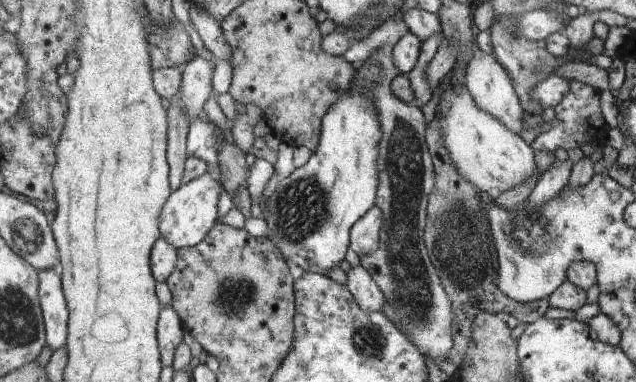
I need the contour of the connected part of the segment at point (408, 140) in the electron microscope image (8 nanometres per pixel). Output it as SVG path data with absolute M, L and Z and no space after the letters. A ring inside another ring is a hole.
M387 46L386 48L381 48L380 50L375 50L366 61L362 63L362 65L356 65L360 68L362 66L367 66L372 60L374 60L385 73L385 79L382 84L377 84L375 86L375 100L377 101L376 105L381 117L382 131L383 136L380 144L380 155L379 155L379 168L380 168L380 177L381 183L379 185L379 190L377 191L377 205L380 206L384 216L384 225L381 231L381 246L376 255L364 255L362 257L362 265L368 269L368 271L372 271L372 277L378 282L380 289L385 293L385 297L388 302L394 305L394 311L399 315L401 322L407 327L406 333L408 333L408 337L412 339L414 345L418 345L418 349L420 349L423 353L428 353L430 358L437 363L438 360L445 359L448 356L448 353L452 351L455 341L454 341L454 333L452 334L452 323L453 323L453 303L450 301L449 295L446 293L444 289L443 283L440 283L441 277L437 272L437 267L434 265L432 261L431 253L429 252L426 240L425 240L425 229L427 228L425 216L430 211L430 200L432 196L432 191L437 183L437 170L435 169L435 165L433 164L433 154L429 150L428 142L426 141L426 119L424 119L424 113L420 110L418 105L408 105L406 102L403 102L399 97L394 95L393 89L391 88L392 80L398 75L399 69L396 67L396 64L393 60L392 48Z

